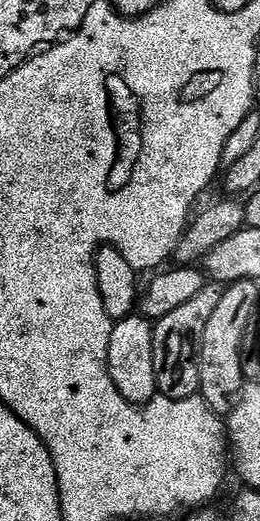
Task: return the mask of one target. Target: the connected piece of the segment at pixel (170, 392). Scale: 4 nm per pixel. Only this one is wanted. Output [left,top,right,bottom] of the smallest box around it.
[154,282,225,399]

